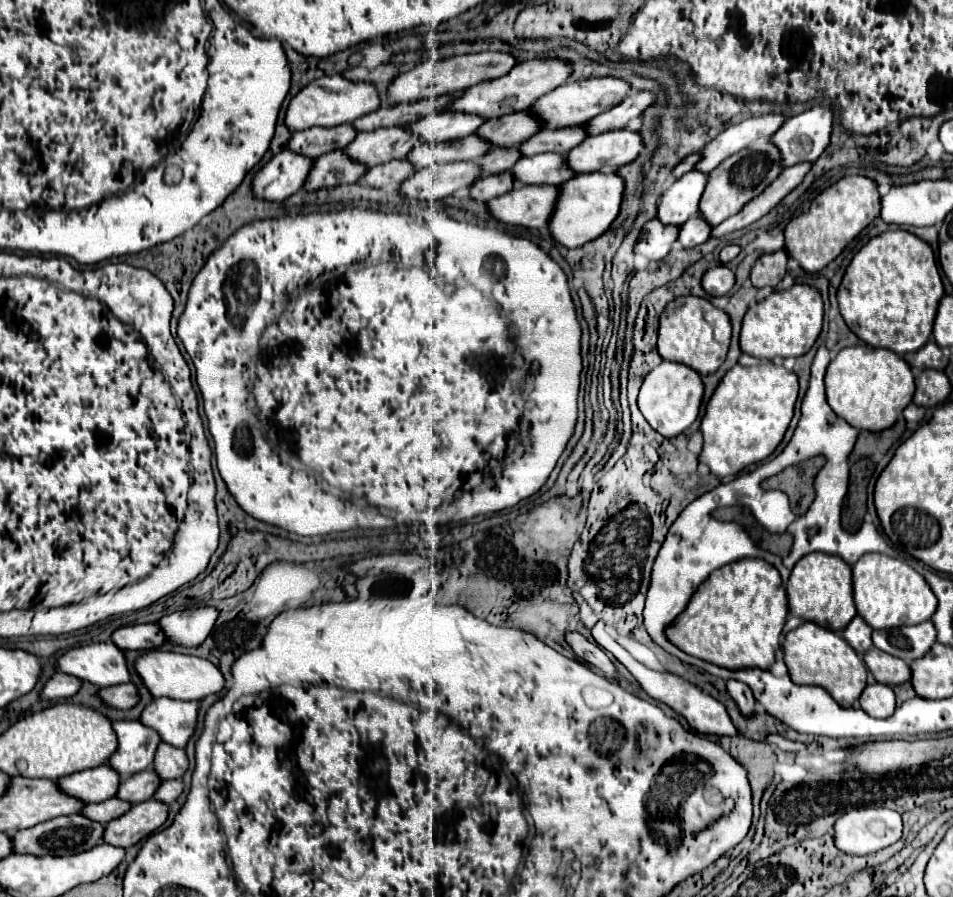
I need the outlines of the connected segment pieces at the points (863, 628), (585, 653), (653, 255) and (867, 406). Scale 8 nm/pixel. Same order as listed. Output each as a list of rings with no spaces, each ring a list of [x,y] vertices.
[[[856,616],[846,628],[844,628],[844,640],[856,650],[856,654],[858,656],[862,656],[862,654],[866,654],[870,648],[872,648],[872,638],[870,638],[870,634],[872,634],[872,628],[860,618],[860,616]]]
[[[568,632],[568,634],[566,634],[566,642],[570,644],[570,648],[574,650],[574,654],[576,654],[580,660],[584,660],[584,662],[596,666],[598,670],[602,670],[602,672],[604,672],[606,676],[610,676],[610,678],[616,676],[614,664],[610,662],[610,658],[606,656],[606,652],[604,652],[598,644],[588,642],[580,632]]]
[[[654,218],[644,224],[640,238],[634,246],[634,252],[646,256],[648,260],[662,260],[670,252],[670,246],[674,242],[676,242],[676,228],[668,228]]]
[[[852,346],[838,352],[826,370],[826,400],[830,408],[858,430],[880,432],[890,428],[912,402],[914,376],[902,356],[886,348]]]

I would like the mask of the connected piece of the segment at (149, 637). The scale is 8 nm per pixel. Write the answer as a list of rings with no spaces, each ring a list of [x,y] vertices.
[[[138,624],[114,630],[112,642],[122,650],[150,650],[166,644],[166,638],[156,624]]]

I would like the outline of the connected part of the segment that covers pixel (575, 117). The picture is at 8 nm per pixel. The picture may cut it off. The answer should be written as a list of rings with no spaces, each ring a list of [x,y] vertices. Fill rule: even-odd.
[[[590,78],[590,80],[578,80],[572,84],[562,84],[554,88],[552,92],[544,94],[536,104],[528,108],[532,116],[536,116],[542,122],[542,128],[568,128],[576,124],[584,124],[592,116],[598,116],[604,110],[610,110],[612,106],[620,104],[630,92],[630,84],[618,78]]]

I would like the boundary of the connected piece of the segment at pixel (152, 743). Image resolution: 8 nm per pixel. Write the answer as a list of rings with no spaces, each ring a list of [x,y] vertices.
[[[138,720],[112,722],[118,746],[108,758],[108,766],[116,770],[122,778],[136,772],[148,770],[152,766],[152,756],[160,744],[160,736],[150,728],[144,728]]]

